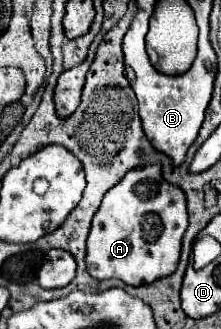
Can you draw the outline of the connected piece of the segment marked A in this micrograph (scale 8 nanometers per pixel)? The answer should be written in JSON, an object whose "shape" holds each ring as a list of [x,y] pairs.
{"shape":[[[159,163],[133,169],[105,193],[93,217],[87,237],[87,271],[95,279],[115,277],[135,287],[153,283],[177,269],[185,229],[187,199],[183,189],[163,179]]]}

